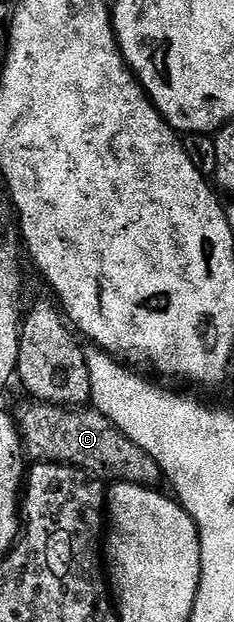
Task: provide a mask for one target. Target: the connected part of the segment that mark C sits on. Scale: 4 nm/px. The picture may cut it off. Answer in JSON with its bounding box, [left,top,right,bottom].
[18,403,161,486]

